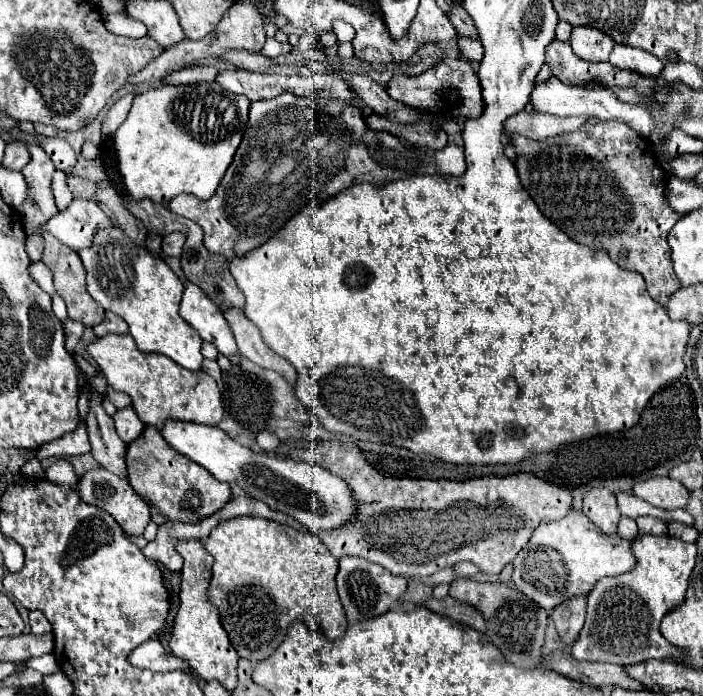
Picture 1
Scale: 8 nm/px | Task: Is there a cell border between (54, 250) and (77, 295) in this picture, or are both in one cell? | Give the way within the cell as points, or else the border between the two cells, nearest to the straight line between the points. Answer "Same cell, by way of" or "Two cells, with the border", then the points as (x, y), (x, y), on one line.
Same cell, by way of (59, 275)

